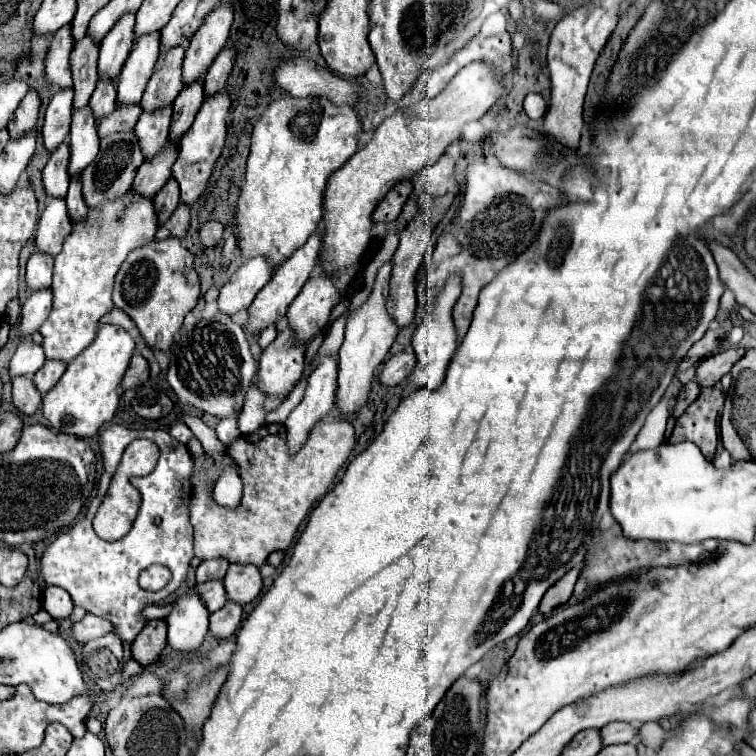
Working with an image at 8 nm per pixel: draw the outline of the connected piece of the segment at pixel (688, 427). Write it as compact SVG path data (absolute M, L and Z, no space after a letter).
M712 386L712 388L702 388L698 400L676 420L676 426L670 434L670 440L672 444L678 444L678 442L694 442L702 454L708 458L708 462L714 460L714 452L716 452L716 442L718 442L718 418L724 410L724 398L726 394L718 388L718 386Z

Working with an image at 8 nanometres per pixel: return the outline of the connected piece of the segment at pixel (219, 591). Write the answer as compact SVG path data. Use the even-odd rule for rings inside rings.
M222 580L204 582L204 584L198 586L198 590L200 590L200 594L202 594L202 598L204 598L206 606L208 606L208 610L212 610L212 612L220 610L220 608L226 604L226 600L228 600L226 594L224 594L224 584L222 584Z

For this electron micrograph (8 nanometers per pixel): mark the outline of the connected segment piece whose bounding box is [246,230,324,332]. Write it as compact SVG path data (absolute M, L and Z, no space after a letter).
M316 230L304 246L300 246L290 258L286 258L284 266L280 266L274 276L270 278L270 282L258 292L258 296L254 298L252 306L248 308L250 310L250 318L246 322L246 328L248 332L262 332L266 326L278 322L278 318L282 318L290 306L290 302L298 296L298 292L302 290L304 282L310 278L310 274L314 272L314 268L318 266L318 258L320 258L320 252L322 252L322 230Z

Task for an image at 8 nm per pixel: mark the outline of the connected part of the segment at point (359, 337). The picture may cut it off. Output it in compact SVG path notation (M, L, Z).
M386 262L376 274L370 296L366 298L364 304L360 304L350 312L346 322L346 336L338 354L338 392L336 392L336 402L344 416L354 414L366 402L374 370L382 364L398 334L398 326L394 324L394 320L386 310L390 272L392 272L392 262Z

